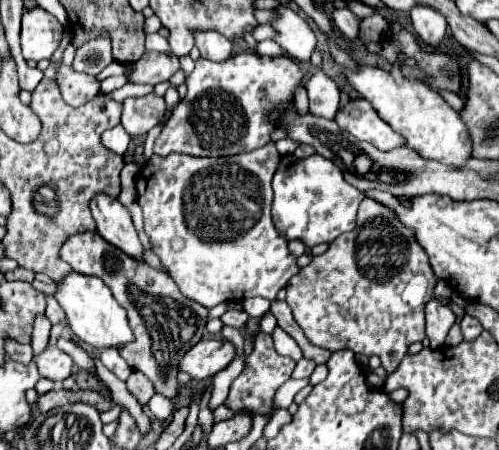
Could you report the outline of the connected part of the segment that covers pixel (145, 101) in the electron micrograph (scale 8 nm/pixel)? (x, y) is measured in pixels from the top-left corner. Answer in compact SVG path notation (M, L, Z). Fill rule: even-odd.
M154 93L126 99L124 111L122 111L122 125L130 137L146 135L156 123L160 123L160 119L164 117L164 111L166 111L164 97L158 97Z

